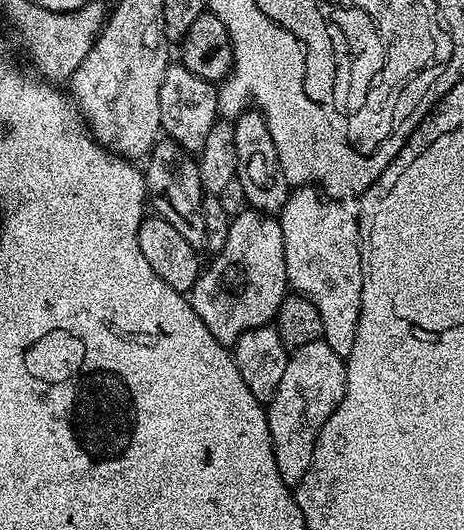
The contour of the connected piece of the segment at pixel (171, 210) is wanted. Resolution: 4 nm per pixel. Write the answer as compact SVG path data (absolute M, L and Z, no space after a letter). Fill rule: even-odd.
M159 140L154 143L154 147L145 159L144 173L148 202L153 213L159 218L168 220L168 224L172 224L172 228L176 228L176 232L180 232L180 236L188 240L188 244L192 244L195 248L205 247L204 212L202 211L204 191L198 163L192 157L191 151L182 150L175 142Z

